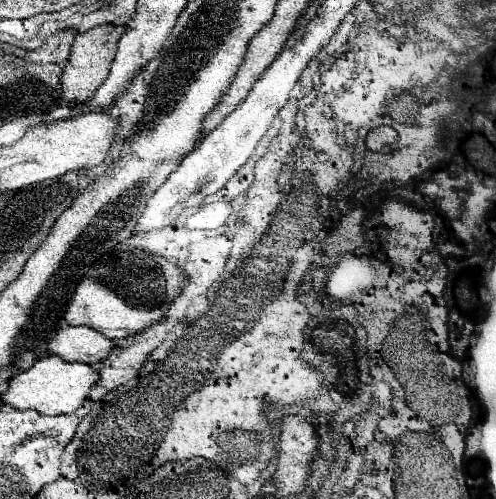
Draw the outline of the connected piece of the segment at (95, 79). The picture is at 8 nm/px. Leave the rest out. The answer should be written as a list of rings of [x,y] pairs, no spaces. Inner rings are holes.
[[[100,25],[96,29],[90,29],[86,33],[80,33],[74,39],[74,45],[70,49],[70,61],[66,63],[64,71],[62,71],[62,97],[60,97],[60,105],[84,105],[90,101],[90,97],[94,97],[96,89],[106,81],[108,71],[110,71],[110,63],[116,55],[116,43],[120,39],[120,35],[124,33],[124,27],[116,27],[116,25]]]

